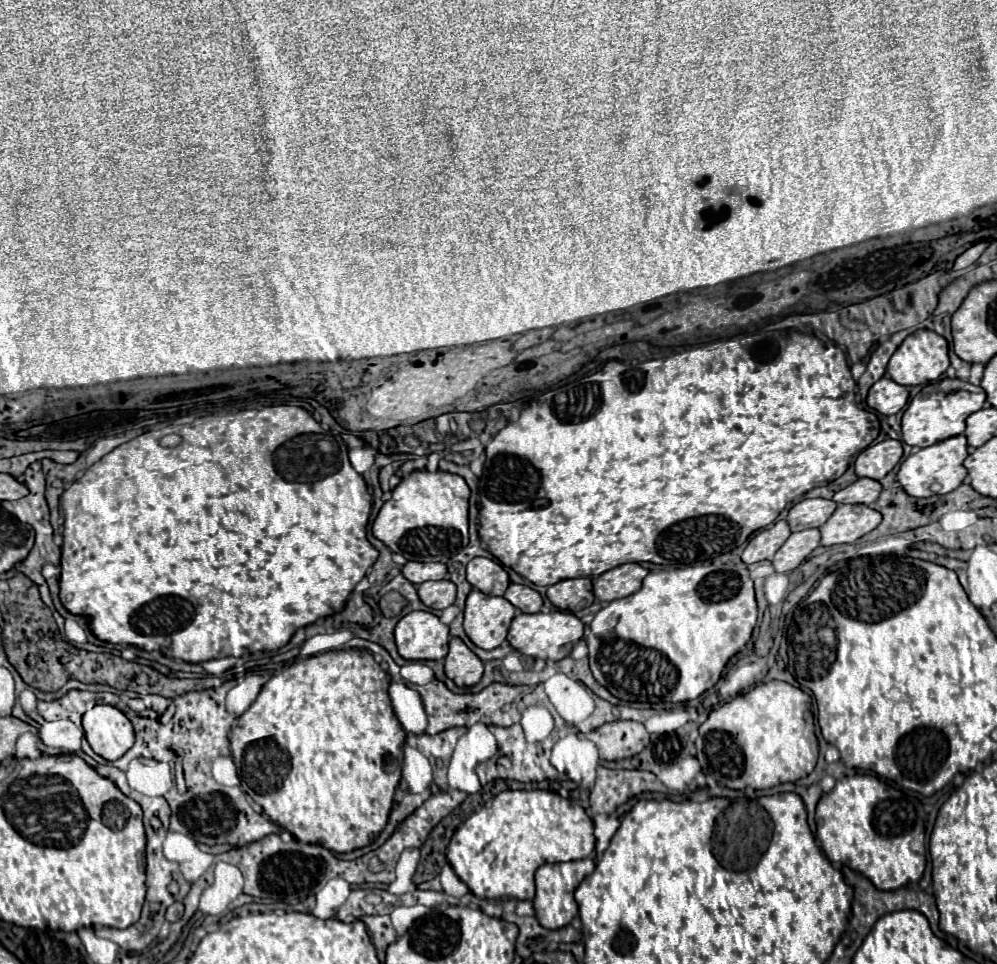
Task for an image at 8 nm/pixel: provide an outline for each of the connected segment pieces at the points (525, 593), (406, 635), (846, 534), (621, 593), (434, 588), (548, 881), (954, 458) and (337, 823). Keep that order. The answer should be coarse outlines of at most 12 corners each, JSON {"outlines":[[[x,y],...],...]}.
{"outlines":[[[510,584],[504,598],[522,612],[540,612],[542,596]],[[414,610],[396,624],[406,660],[442,660],[448,626]],[[840,504],[820,528],[822,546],[852,544],[880,524],[864,504]],[[640,564],[616,566],[594,580],[600,602],[630,596],[648,570]],[[428,580],[418,586],[420,600],[432,610],[454,604],[450,580]],[[594,860],[544,864],[532,906],[544,928],[578,914],[574,890]],[[964,434],[910,454],[898,482],[914,498],[956,490],[966,478]],[[368,650],[274,674],[230,732],[300,842],[378,838],[406,732]]]}

